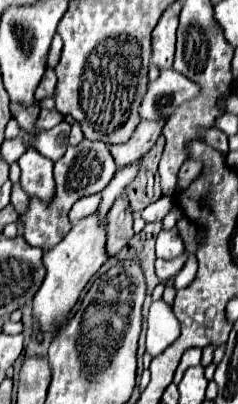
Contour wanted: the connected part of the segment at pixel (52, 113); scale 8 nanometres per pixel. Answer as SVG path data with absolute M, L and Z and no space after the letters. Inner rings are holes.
M40 110L40 118L36 122L38 130L48 130L54 128L56 124L60 124L64 120L64 116L58 110Z

